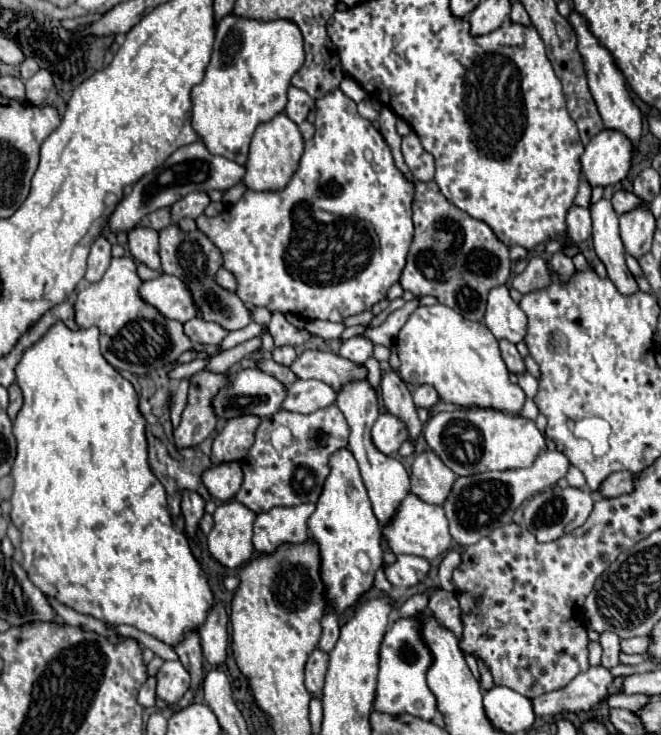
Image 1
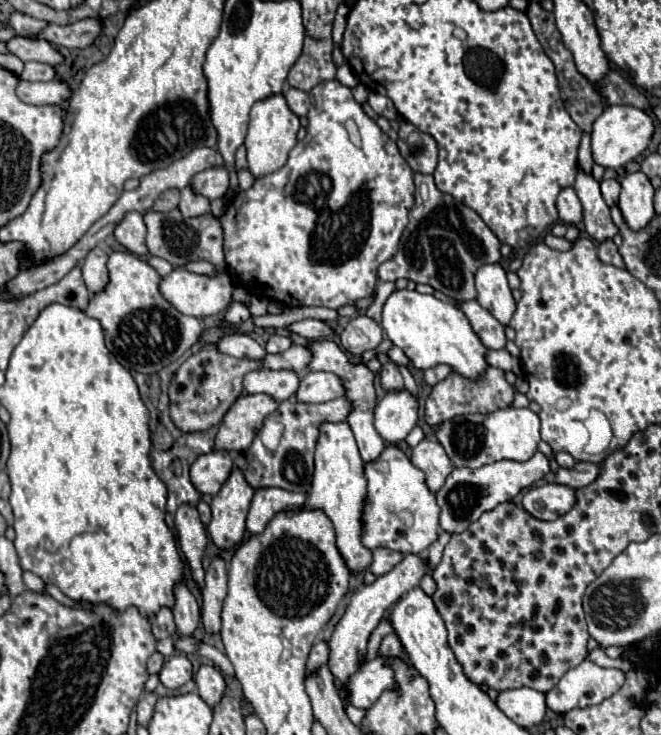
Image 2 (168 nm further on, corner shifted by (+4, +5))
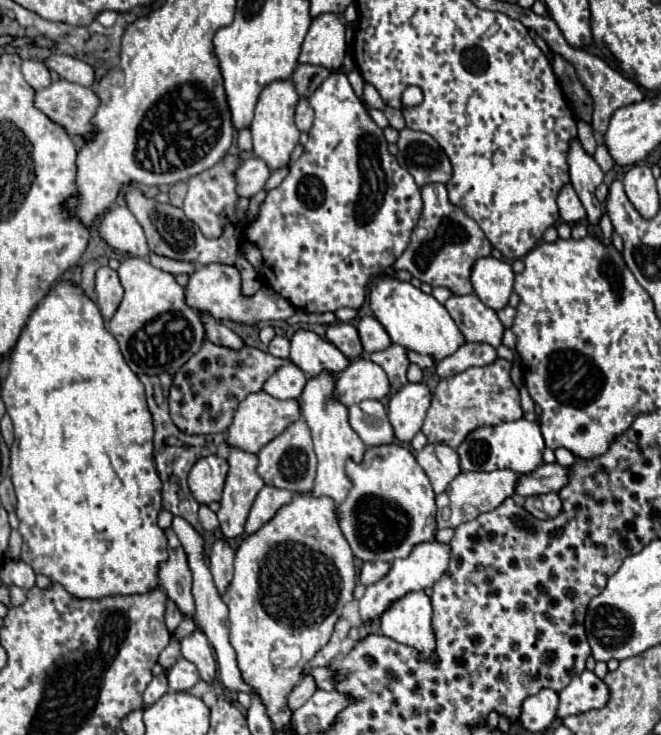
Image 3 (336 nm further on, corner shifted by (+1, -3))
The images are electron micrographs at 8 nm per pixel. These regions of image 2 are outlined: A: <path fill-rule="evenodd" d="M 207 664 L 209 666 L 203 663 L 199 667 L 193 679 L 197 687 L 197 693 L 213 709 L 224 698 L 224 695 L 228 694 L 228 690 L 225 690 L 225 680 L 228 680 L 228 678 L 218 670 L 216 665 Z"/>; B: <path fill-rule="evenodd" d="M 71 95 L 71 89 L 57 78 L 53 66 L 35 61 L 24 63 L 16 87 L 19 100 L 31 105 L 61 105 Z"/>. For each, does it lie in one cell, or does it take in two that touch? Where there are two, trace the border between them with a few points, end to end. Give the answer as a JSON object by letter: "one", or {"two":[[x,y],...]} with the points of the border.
{"A":"one","B":{"two":[[19,78],[29,81],[48,81],[56,78]]}}

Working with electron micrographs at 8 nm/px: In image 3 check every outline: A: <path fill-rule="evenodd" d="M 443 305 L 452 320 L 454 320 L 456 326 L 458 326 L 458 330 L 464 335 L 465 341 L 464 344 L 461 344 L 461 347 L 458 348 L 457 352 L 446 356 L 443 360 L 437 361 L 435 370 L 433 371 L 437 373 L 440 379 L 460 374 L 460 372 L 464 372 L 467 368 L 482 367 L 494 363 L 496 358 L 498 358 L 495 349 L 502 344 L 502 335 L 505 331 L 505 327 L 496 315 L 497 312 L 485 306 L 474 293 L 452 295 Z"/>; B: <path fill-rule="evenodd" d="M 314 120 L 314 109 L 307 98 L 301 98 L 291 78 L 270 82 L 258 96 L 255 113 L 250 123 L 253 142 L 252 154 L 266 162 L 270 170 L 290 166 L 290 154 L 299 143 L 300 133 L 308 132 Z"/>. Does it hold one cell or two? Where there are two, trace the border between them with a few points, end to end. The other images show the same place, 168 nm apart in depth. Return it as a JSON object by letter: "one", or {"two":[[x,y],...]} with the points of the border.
{"A":{"two":[[465,341],[487,342],[494,349]]},"B":{"two":[[299,97],[294,109],[294,122],[300,132]]}}

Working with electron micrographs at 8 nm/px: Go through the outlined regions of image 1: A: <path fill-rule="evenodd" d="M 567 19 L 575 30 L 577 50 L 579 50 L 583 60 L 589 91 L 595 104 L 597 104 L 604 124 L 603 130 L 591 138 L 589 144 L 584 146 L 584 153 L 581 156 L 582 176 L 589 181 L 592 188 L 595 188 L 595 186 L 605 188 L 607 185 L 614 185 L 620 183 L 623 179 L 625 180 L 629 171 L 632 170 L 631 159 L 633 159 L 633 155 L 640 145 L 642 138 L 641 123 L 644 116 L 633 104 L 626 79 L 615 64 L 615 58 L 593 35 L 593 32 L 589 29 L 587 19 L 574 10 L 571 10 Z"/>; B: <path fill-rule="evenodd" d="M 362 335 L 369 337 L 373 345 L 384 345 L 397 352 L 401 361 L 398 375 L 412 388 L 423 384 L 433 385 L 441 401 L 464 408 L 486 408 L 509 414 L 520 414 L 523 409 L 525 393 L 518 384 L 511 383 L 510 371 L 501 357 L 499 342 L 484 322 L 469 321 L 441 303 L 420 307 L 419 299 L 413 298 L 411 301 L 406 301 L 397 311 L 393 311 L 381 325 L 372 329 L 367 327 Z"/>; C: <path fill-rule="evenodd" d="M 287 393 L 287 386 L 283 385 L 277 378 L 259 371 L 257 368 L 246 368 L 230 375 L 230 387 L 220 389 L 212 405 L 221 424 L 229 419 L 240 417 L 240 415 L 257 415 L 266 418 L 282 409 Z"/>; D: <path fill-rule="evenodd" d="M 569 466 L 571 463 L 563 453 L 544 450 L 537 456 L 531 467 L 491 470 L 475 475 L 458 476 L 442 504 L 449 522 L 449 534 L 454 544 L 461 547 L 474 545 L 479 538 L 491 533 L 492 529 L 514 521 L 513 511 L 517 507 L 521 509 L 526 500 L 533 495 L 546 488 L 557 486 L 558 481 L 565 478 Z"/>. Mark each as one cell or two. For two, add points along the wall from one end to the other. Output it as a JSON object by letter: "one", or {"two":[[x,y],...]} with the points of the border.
{"A":{"two":[[604,128],[619,130],[636,149]]},"B":{"two":[[419,307],[407,317],[398,330],[393,348]]},"C":"one","D":"one"}

